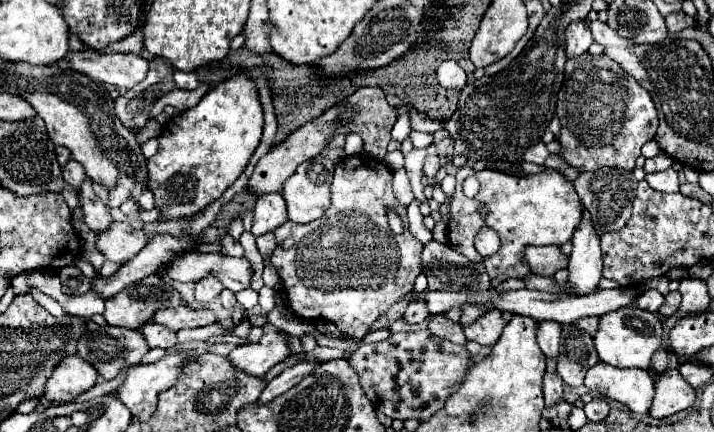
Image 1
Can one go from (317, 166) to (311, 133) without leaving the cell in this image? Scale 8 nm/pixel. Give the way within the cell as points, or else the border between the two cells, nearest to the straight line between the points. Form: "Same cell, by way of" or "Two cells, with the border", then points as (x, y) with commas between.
Two cells, with the border (282, 192), (283, 183), (293, 175), (294, 170), (301, 163), (321, 154)

